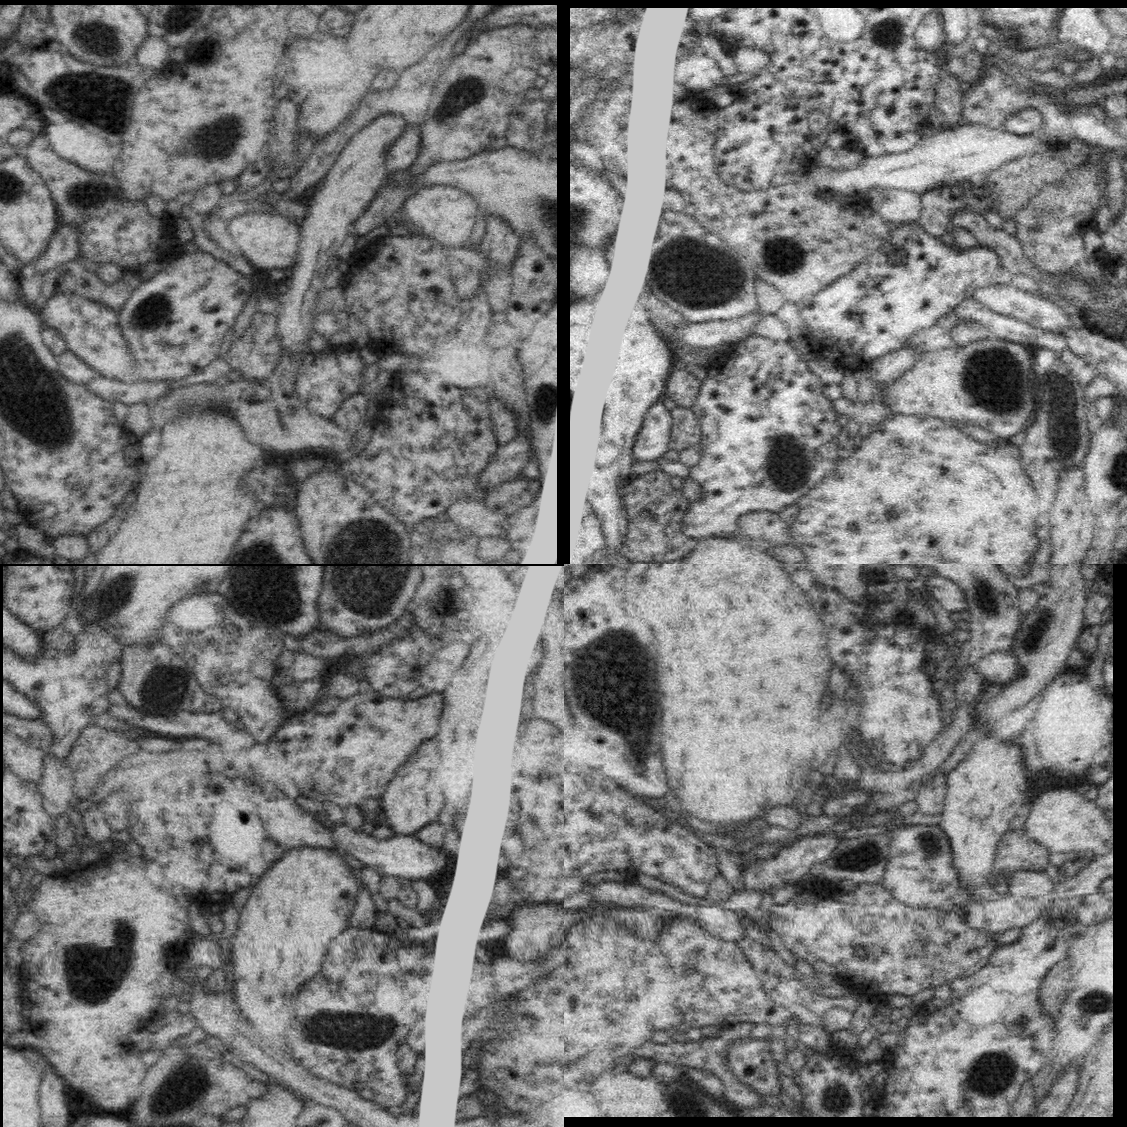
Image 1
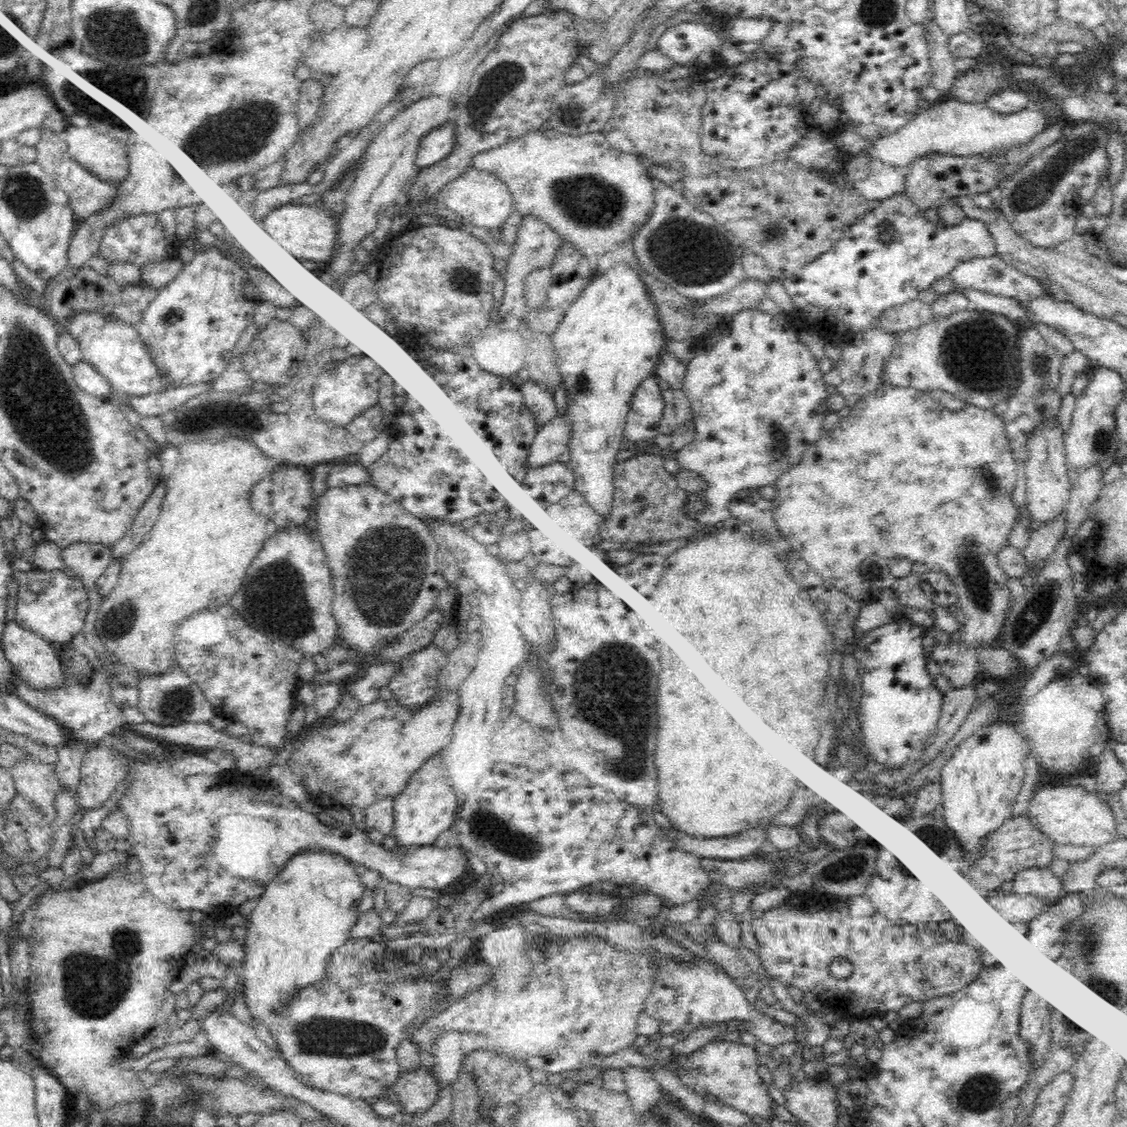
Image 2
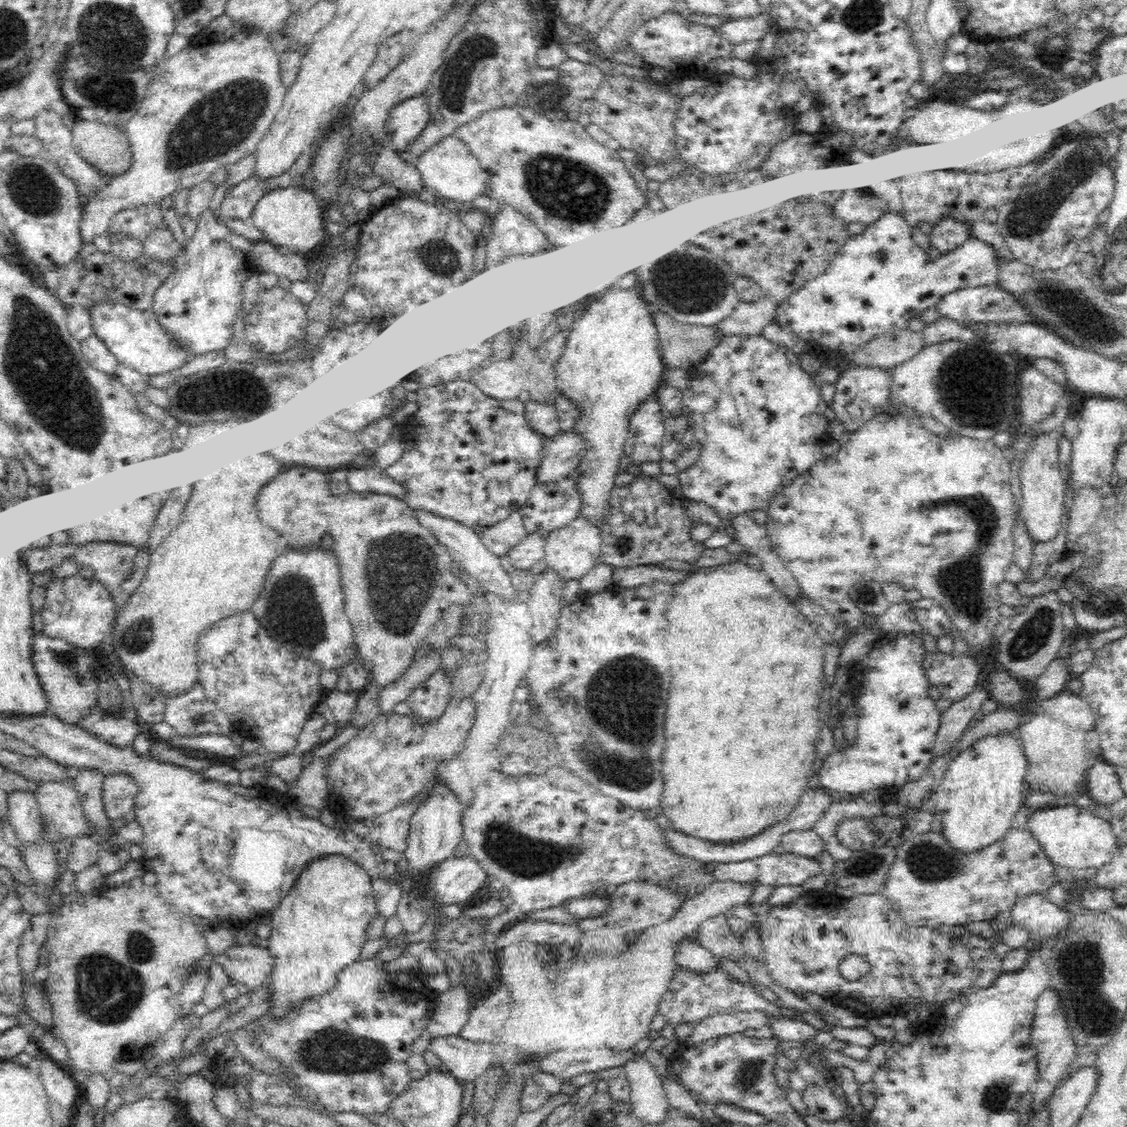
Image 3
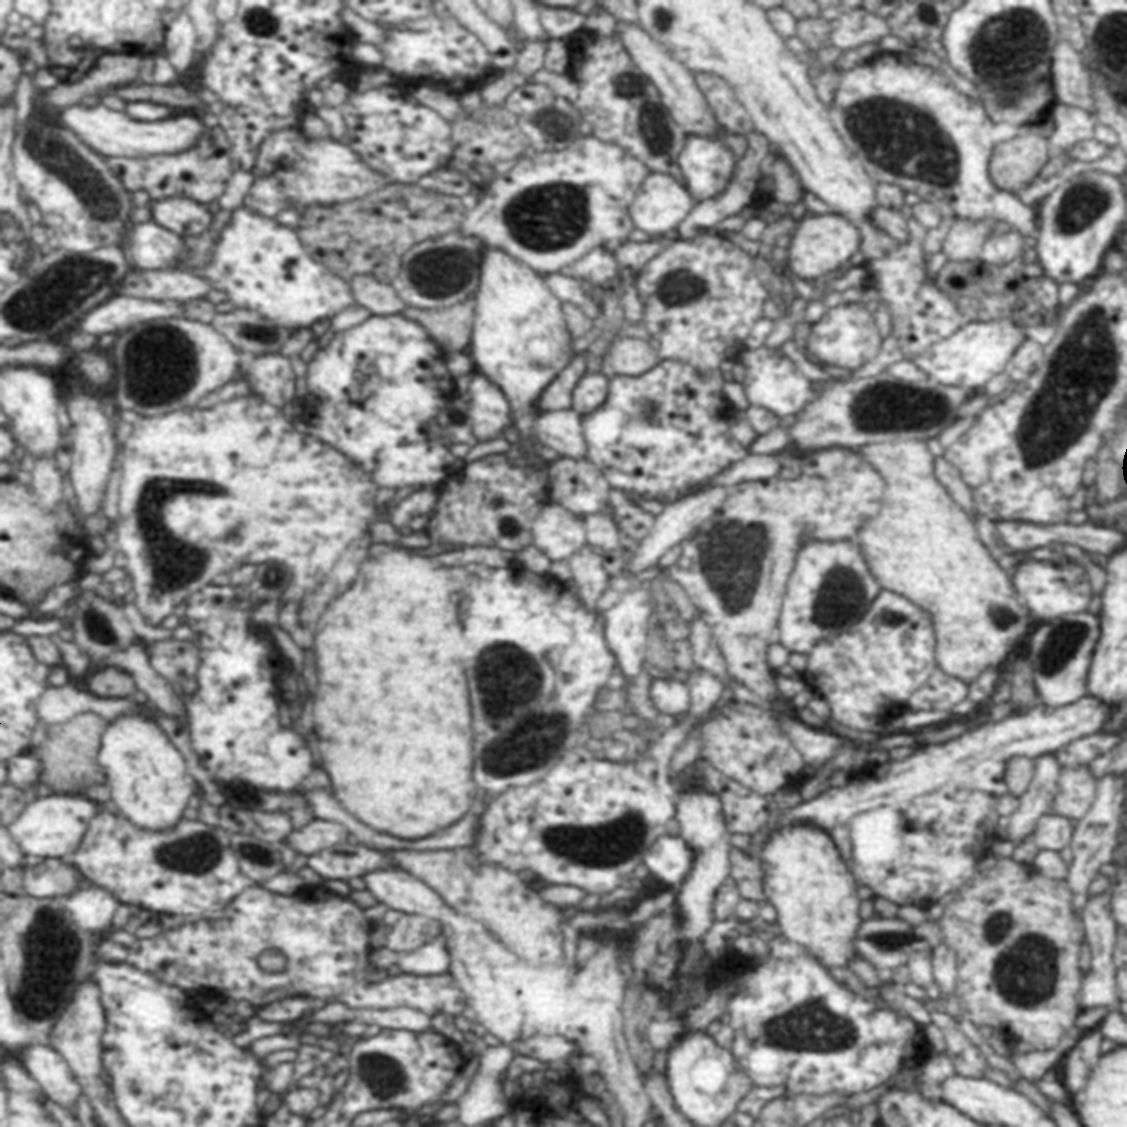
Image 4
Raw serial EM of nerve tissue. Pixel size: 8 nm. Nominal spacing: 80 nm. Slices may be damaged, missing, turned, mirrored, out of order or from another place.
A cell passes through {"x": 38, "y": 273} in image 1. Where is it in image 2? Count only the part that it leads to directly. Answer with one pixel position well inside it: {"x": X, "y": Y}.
{"x": 216, "y": 119}

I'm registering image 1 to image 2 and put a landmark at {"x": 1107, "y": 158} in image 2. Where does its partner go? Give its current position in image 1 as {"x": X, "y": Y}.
{"x": 1118, "y": 178}

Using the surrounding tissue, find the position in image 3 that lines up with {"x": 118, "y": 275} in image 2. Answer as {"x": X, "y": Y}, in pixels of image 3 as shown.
{"x": 123, "y": 258}

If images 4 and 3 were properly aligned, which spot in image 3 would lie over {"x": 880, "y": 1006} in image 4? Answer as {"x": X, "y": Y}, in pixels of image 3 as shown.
{"x": 254, "y": 1026}

